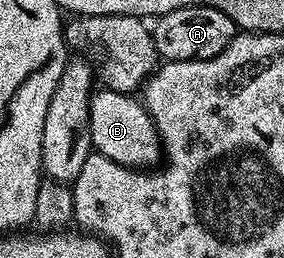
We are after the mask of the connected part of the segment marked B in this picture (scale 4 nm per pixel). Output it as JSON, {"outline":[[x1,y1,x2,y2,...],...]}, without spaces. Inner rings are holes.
{"outline":[[108,89,94,90,93,100,89,102,89,141,96,154,107,157,124,167,153,169,162,162,163,148,161,138,155,129,153,119,147,113,144,102,133,95,124,95]]}

